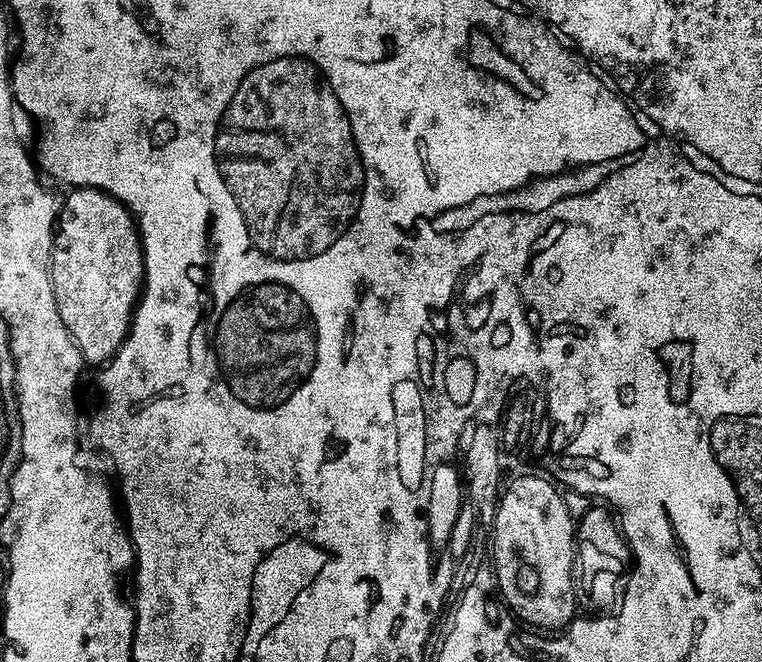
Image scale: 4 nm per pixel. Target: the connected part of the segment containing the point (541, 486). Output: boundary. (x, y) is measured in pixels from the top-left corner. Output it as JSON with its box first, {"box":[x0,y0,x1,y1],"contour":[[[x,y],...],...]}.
{"box":[490,474,578,630],"contour":[[[542,474],[517,475],[508,490],[501,493],[492,524],[490,559],[499,595],[503,603],[512,607],[517,620],[541,630],[563,630],[577,615],[576,604],[578,608],[578,588],[574,583],[574,516],[572,520],[567,502],[560,497],[561,489],[545,478]]]}

